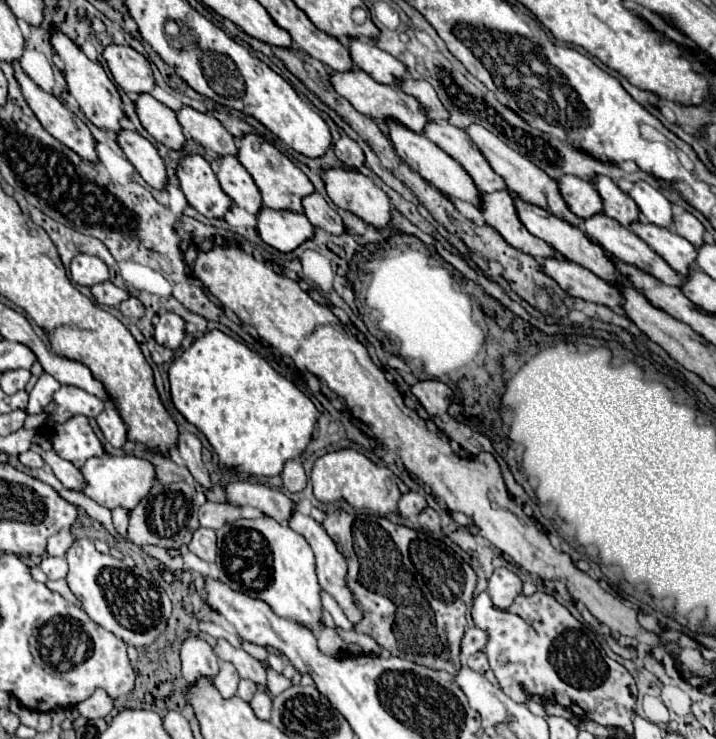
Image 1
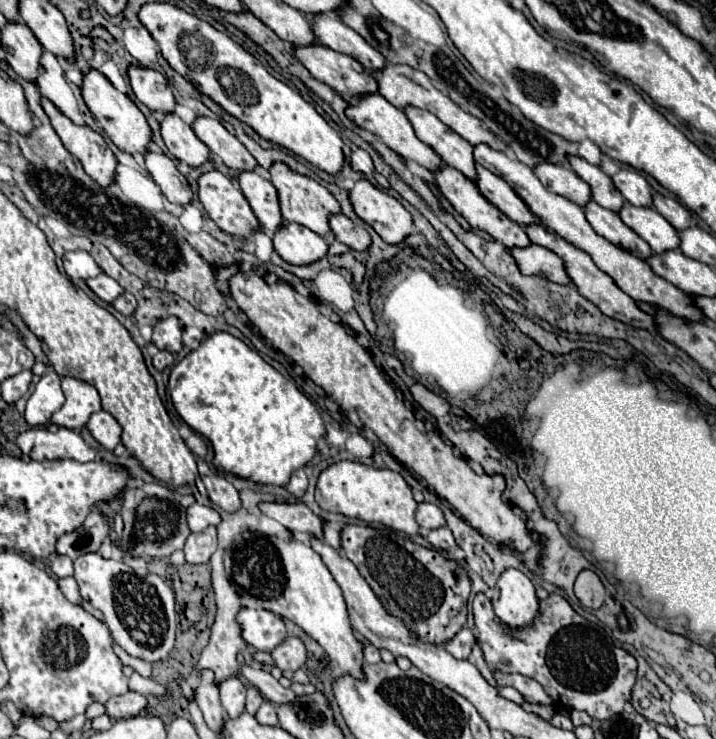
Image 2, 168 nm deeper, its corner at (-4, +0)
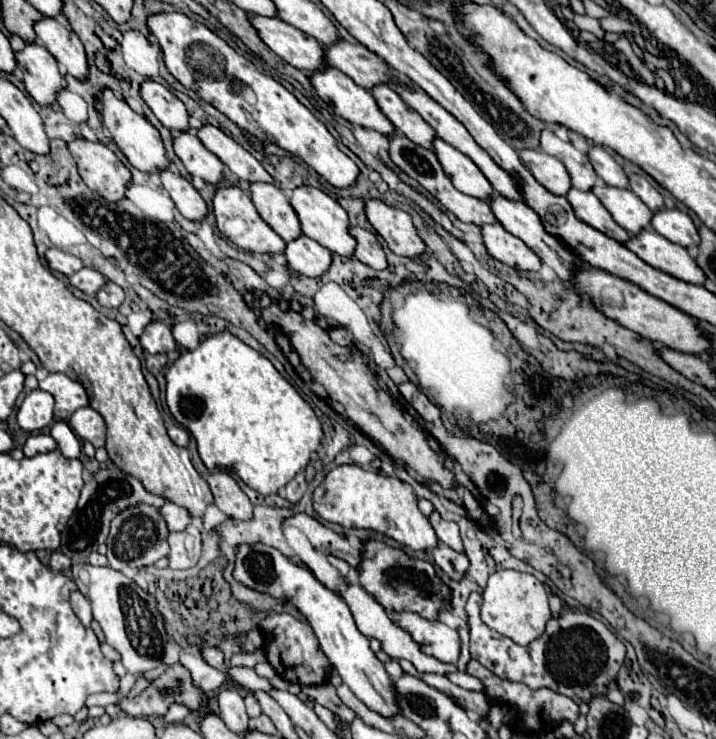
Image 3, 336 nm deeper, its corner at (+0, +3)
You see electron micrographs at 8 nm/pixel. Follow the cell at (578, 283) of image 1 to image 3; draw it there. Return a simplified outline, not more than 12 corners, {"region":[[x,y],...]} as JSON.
{"region":[[499,223],[483,225],[489,255],[519,271],[539,271],[541,259]]}

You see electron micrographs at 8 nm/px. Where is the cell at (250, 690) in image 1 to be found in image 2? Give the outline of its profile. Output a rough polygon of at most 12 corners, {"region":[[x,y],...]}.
{"region":[[257,688],[247,690],[247,712],[255,714],[263,702]]}

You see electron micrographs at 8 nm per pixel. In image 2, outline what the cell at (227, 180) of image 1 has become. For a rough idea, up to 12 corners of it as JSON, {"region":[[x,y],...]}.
{"region":[[257,172],[237,182],[261,226],[277,232],[285,220],[277,190]]}

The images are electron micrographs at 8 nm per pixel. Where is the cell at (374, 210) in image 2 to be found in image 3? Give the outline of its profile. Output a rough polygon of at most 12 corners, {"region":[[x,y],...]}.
{"region":[[367,199],[365,215],[393,253],[419,257],[407,211]]}

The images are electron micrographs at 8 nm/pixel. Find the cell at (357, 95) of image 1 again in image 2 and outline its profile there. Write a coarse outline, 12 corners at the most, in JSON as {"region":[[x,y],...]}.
{"region":[[319,42],[293,54],[315,80],[355,98],[377,82],[351,56]]}

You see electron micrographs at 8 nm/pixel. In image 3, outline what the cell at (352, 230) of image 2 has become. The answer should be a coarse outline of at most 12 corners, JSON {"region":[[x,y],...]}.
{"region":[[349,227],[357,241],[355,257],[373,269],[385,269],[383,247],[375,233]]}

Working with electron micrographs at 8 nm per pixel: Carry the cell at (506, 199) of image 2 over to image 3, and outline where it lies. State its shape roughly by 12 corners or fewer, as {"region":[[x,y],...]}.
{"region":[[441,139],[433,149],[457,191],[481,201],[493,185],[477,165]]}

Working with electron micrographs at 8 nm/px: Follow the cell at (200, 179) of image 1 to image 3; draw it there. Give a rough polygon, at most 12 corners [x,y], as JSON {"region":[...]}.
{"region":[[239,187],[213,195],[219,233],[243,251],[283,253],[285,241]]}

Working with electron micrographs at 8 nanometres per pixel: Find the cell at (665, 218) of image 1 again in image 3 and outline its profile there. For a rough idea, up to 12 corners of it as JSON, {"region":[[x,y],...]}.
{"region":[[597,153],[593,169],[611,187],[629,189],[623,167],[609,155]]}

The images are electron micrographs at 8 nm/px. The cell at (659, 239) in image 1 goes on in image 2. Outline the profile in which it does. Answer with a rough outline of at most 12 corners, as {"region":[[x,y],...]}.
{"region":[[625,202],[617,214],[653,252],[677,248],[677,230],[655,208]]}

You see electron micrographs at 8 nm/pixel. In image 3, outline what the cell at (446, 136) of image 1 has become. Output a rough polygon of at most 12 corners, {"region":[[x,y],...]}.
{"region":[[389,85],[371,93],[399,133],[433,151],[435,129]]}

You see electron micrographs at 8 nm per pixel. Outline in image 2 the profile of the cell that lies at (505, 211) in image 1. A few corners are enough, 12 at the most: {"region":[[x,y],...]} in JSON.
{"region":[[453,166],[433,172],[439,192],[507,248],[529,246],[519,224]]}

